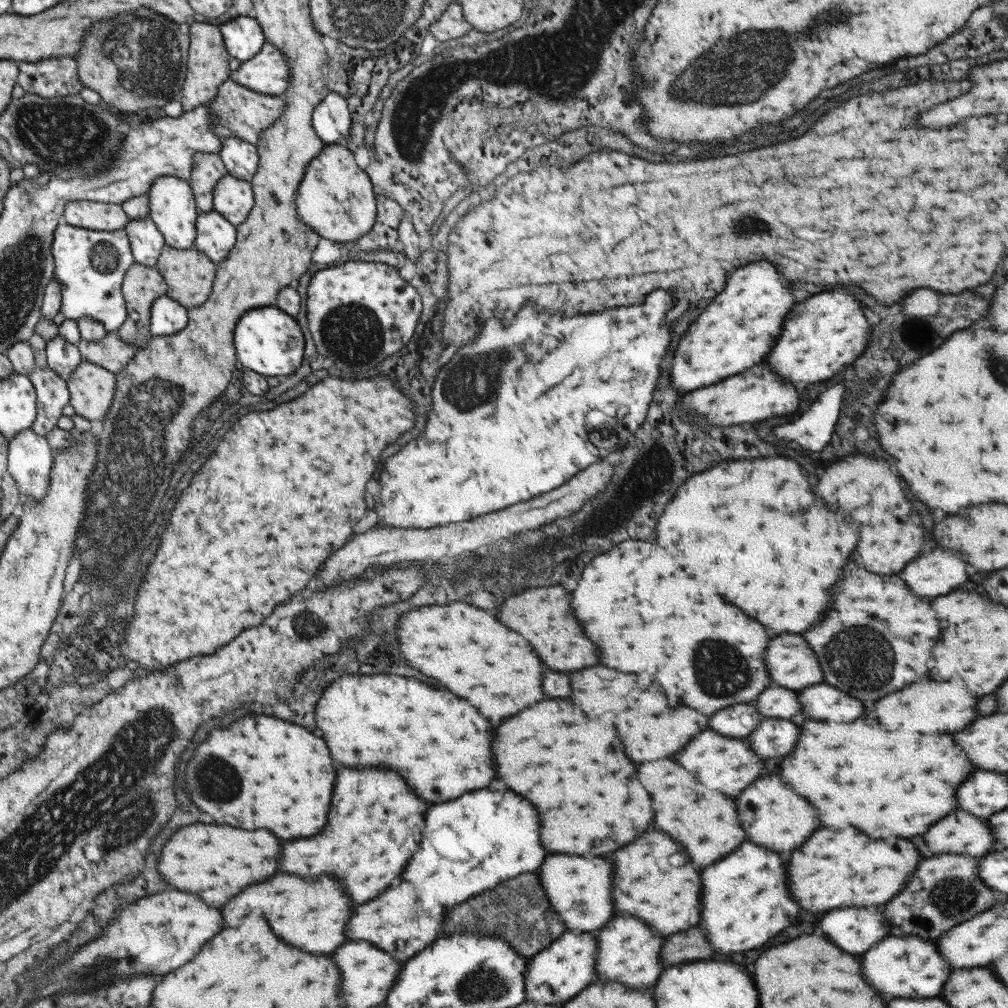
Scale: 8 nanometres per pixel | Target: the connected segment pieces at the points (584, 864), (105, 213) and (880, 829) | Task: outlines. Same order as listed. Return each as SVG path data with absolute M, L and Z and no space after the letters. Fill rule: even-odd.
M562 853L548 854L542 866L535 871L540 877L544 895L564 922L566 931L596 932L604 929L618 915L613 905L614 864L604 858L606 856L584 858Z
M74 200L66 205L62 222L77 227L113 231L123 229L130 222L121 204Z
M808 720L800 725L800 738L796 748L782 757L780 776L794 790L808 798L818 810L824 828L846 828L856 826L872 838L886 836L916 836L924 834L934 822L958 809L956 792L960 784L979 768L968 759L964 749L954 742L952 734L922 736L918 742L904 744L896 742L894 748L874 750L874 728L876 724L866 724L864 720L836 724L834 721Z

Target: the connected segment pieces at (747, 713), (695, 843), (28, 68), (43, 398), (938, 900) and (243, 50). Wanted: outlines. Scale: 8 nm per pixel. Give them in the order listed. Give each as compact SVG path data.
M751 703L735 704L710 715L708 728L727 737L742 739L750 736L763 719Z
M668 758L644 762L638 768L640 782L644 784L644 788L648 788L648 792L654 798L656 826L672 838L680 840L680 844L688 850L692 862L698 868L722 860L726 854L730 854L746 840L746 834L740 828L738 804L734 796L722 794L718 790L708 790L678 762Z
M60 56L46 58L40 62L19 62L16 84L26 93L43 97L68 96L84 88L80 81L76 59Z
M35 366L29 379L37 396L37 416L32 430L35 434L46 436L57 428L58 420L63 416L62 408L69 404L70 393L66 381L48 366Z
M948 853L920 860L904 891L881 908L891 926L890 936L916 935L936 940L958 924L992 909L996 902L996 892L978 875L978 858Z
M252 15L237 16L220 25L219 29L228 54L240 62L254 58L266 43L262 27Z

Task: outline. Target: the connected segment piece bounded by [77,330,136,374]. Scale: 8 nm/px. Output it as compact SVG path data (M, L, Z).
M118 330L107 332L102 340L80 340L78 350L84 361L100 365L114 374L129 364L136 350L120 340Z

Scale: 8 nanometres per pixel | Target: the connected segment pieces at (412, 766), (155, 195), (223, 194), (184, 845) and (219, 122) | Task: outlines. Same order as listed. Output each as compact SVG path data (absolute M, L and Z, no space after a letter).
M396 674L376 676L342 676L332 682L318 702L316 724L332 750L332 758L344 766L386 766L396 768L420 798L431 803L448 802L466 792L482 790L496 780L492 754L494 726L464 698L454 696L448 688L428 686L416 678Z
M160 176L154 180L148 195L148 205L150 206L150 218L158 227L164 237L165 244L178 248L178 250L188 250L194 248L196 238L196 218L200 213L196 207L194 193L190 182L176 178L176 176Z
M228 174L220 178L214 186L214 211L236 227L245 222L254 202L252 185L245 180L238 180Z
M194 824L180 828L172 840L164 846L160 856L160 874L178 890L196 892L204 896L208 904L224 906L246 886L266 882L280 872L280 854L284 840L276 838L270 830L260 828L246 832L228 824Z
M228 79L220 84L217 96L212 102L208 102L206 107L208 107L210 117L214 119L212 129L214 129L216 135L220 135L224 139L240 138L240 140L258 146L260 134L268 126L272 126L280 118L280 114L286 110L286 101L281 95L259 93Z

